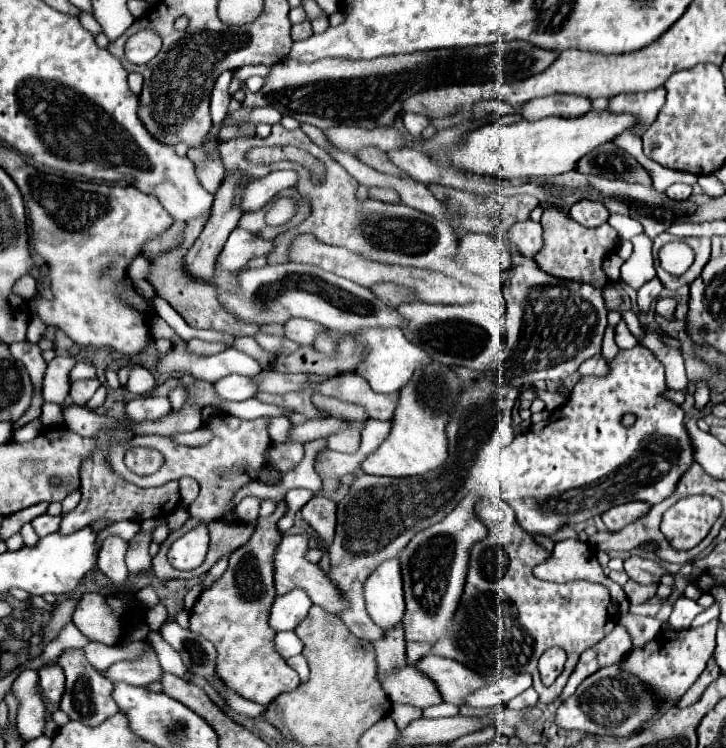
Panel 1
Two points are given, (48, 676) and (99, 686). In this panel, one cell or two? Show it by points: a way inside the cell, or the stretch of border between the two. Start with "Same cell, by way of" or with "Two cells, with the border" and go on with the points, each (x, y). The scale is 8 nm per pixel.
Two cells, with the border (56, 662), (63, 668), (66, 677), (65, 692), (61, 697), (60, 704)

